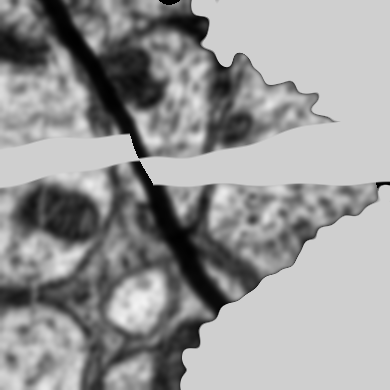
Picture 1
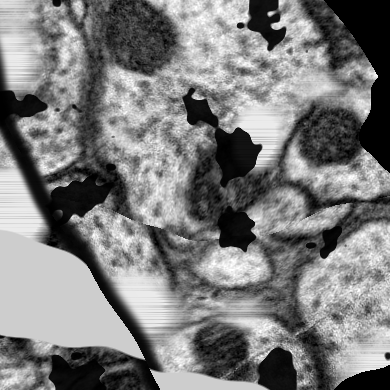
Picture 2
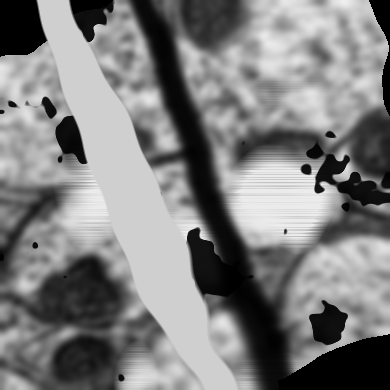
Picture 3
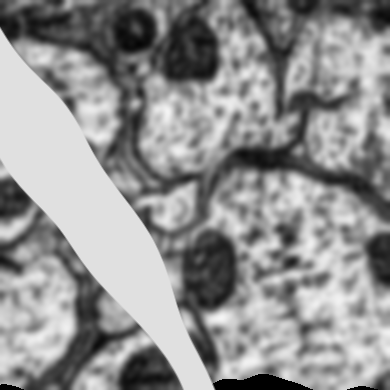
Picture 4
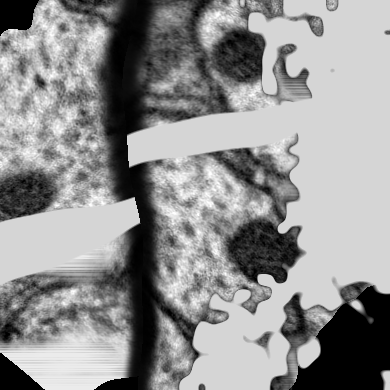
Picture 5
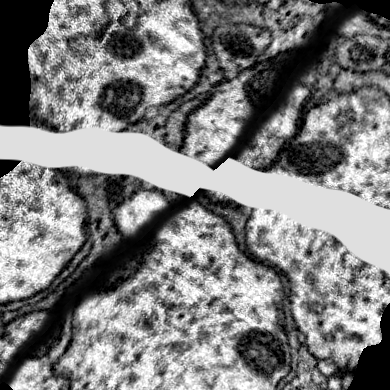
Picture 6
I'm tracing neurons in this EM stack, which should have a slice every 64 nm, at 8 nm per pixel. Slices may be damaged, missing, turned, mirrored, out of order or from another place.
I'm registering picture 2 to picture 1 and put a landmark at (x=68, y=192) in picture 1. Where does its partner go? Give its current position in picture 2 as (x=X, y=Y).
(x=202, y=365)

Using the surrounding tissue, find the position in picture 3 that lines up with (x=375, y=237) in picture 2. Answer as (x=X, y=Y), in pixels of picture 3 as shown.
(x=363, y=250)

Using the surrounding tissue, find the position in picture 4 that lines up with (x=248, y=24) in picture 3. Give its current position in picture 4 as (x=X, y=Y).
(x=369, y=292)

